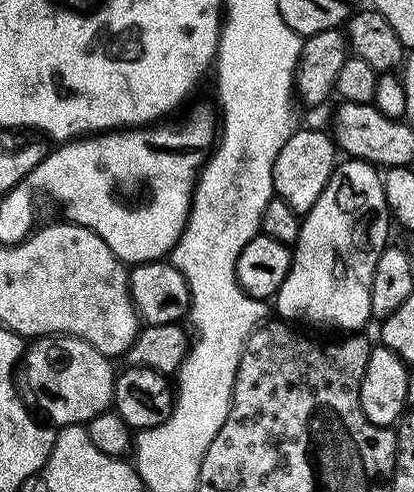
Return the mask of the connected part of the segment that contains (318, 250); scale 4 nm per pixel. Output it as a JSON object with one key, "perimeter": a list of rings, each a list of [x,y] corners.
{"perimeter":[[[348,158],[345,161],[345,164],[344,161],[337,163],[335,170],[332,172],[332,177],[326,182],[326,190],[322,190],[318,202],[314,202],[314,206],[303,217],[300,225],[300,239],[296,241],[292,253],[292,269],[286,274],[286,282],[282,282],[282,286],[276,291],[274,303],[276,303],[277,310],[284,315],[281,317],[285,321],[297,322],[296,320],[305,320],[308,324],[325,324],[328,328],[341,328],[341,333],[344,334],[356,334],[363,329],[360,327],[367,320],[371,321],[373,319],[372,307],[370,306],[370,286],[374,278],[374,266],[378,266],[378,258],[390,244],[390,240],[388,240],[390,213],[388,203],[384,197],[384,182],[381,173],[366,160]]]}

